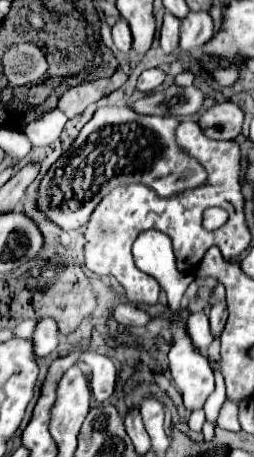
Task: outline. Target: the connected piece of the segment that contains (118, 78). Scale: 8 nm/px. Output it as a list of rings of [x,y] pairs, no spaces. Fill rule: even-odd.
[[[117,70],[113,76],[109,78],[99,78],[99,80],[91,80],[91,82],[83,82],[75,88],[69,88],[57,102],[57,108],[61,108],[67,118],[75,118],[77,114],[81,114],[89,104],[97,102],[99,98],[107,96],[109,92],[117,90],[121,84],[125,84],[127,74],[123,70]]]

